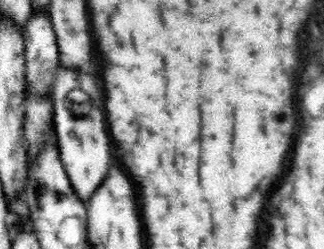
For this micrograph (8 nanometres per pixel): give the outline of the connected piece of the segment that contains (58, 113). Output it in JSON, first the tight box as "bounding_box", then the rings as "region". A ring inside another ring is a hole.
{"bounding_box":[53,66,113,203],"region":[[[59,66],[53,84],[53,130],[56,135],[57,150],[59,150],[64,170],[67,171],[72,190],[75,190],[76,196],[83,199],[85,203],[107,178],[107,171],[109,171],[113,160],[111,140],[107,140],[107,127],[104,126],[103,108],[99,108],[99,104],[101,104],[99,96],[103,96],[103,94],[101,94],[101,88],[97,86],[93,76],[81,74],[78,69]],[[73,90],[81,90],[83,94],[88,96],[89,112],[85,112],[83,116],[75,116],[67,108],[67,96]]]}

